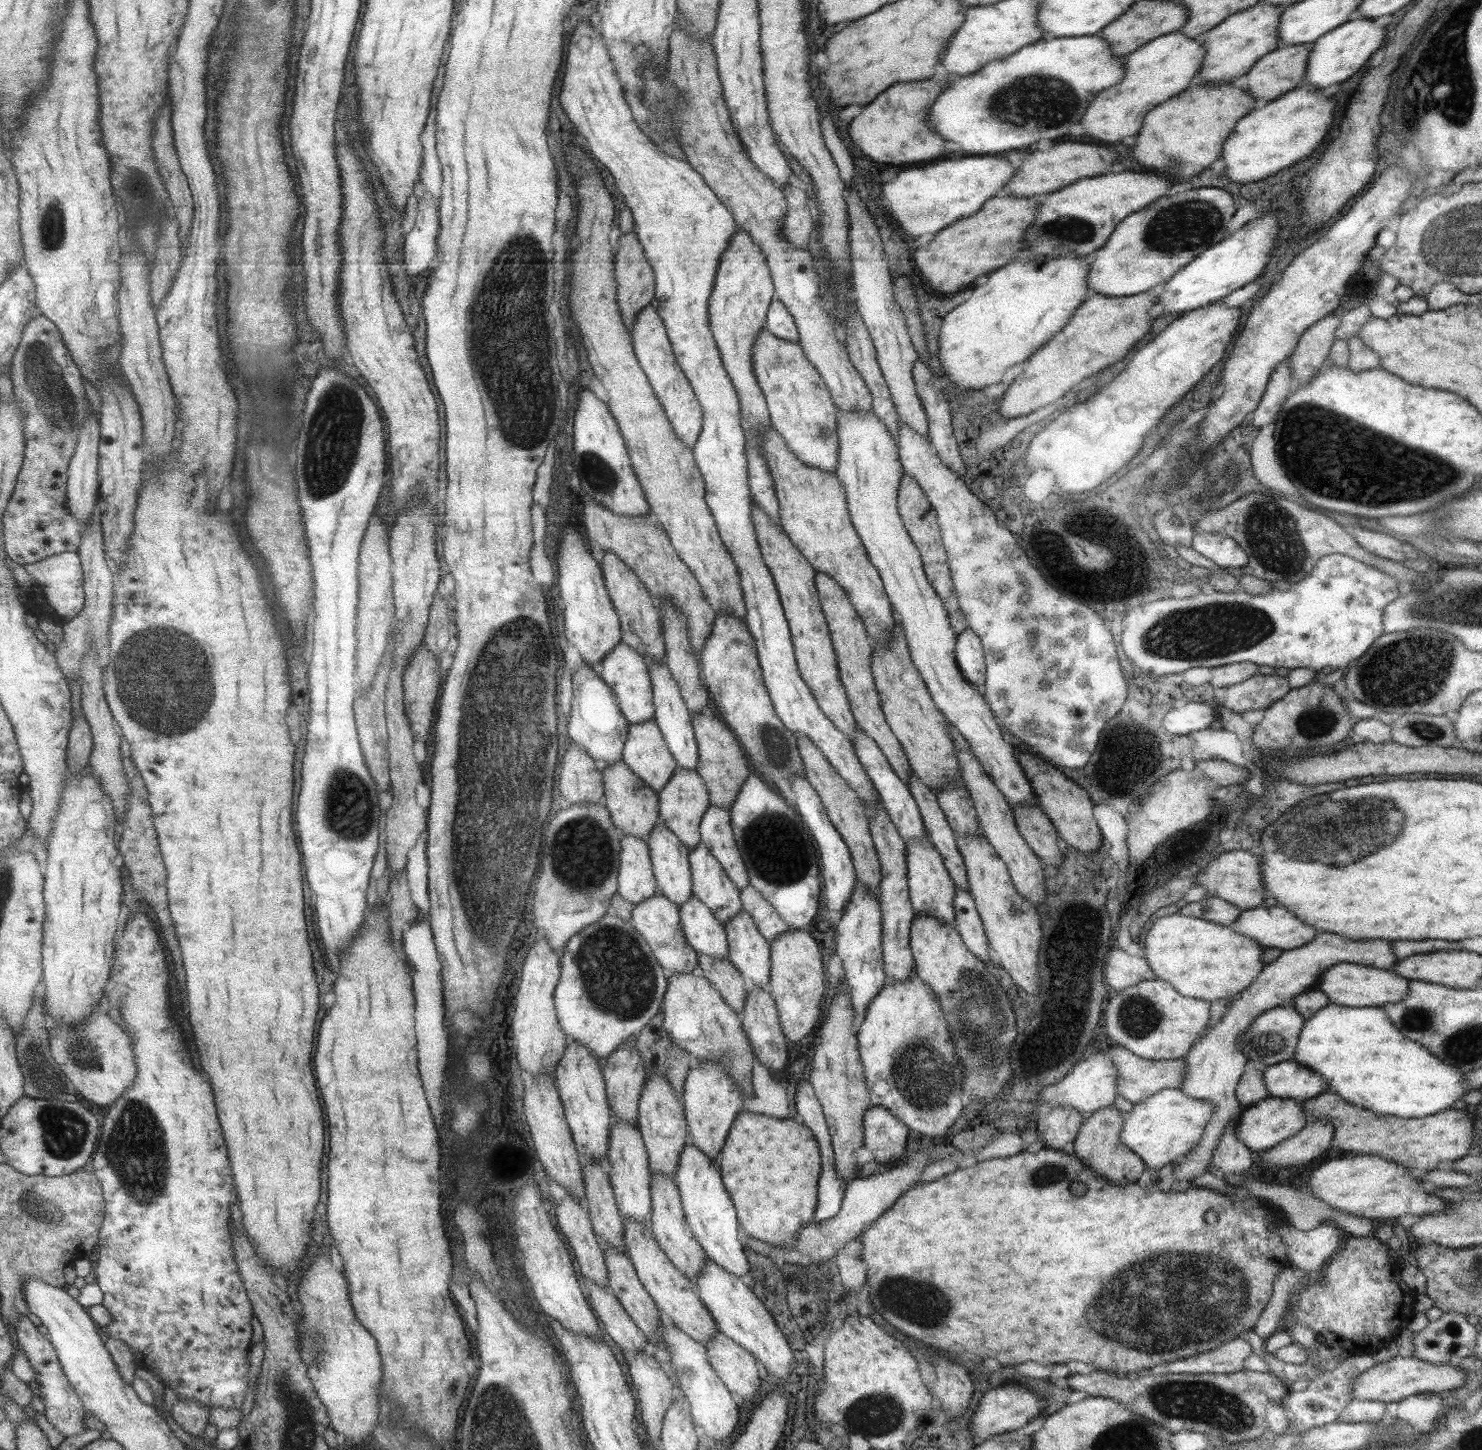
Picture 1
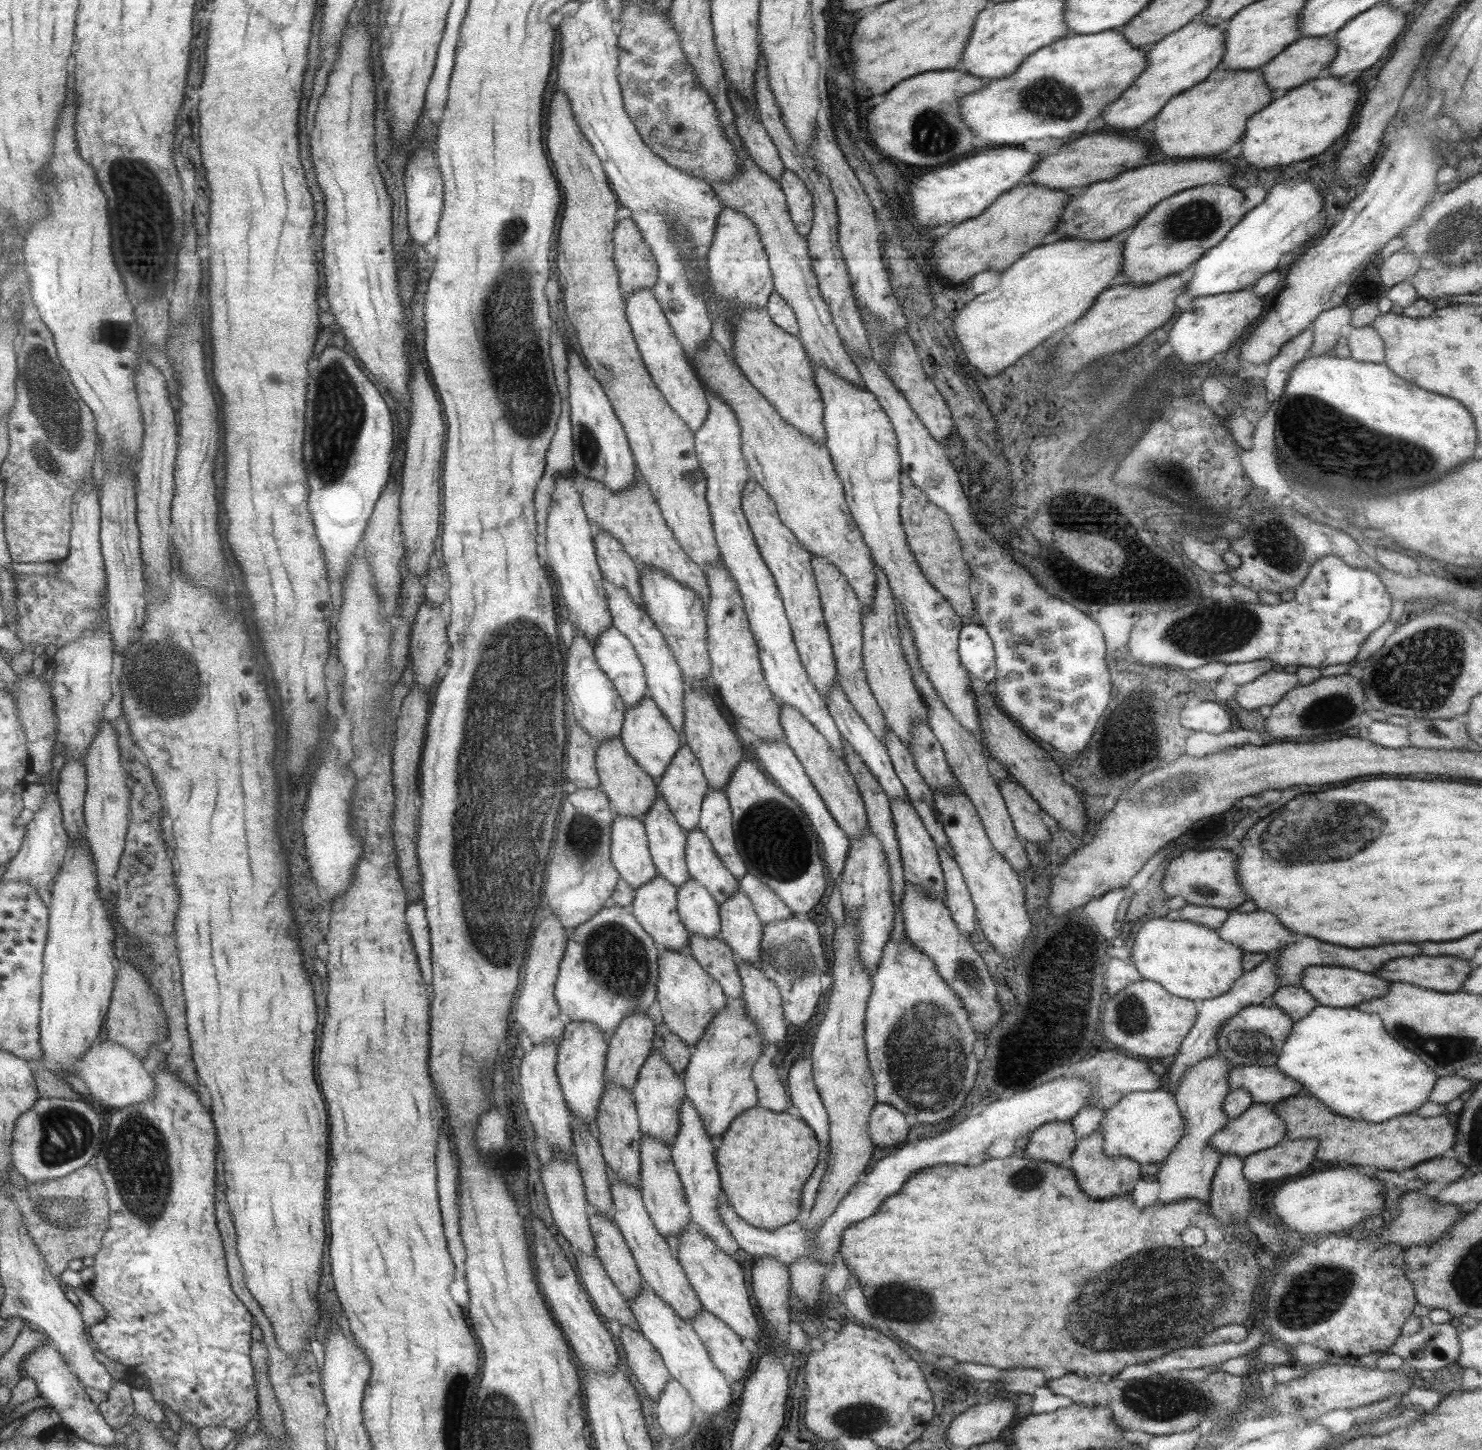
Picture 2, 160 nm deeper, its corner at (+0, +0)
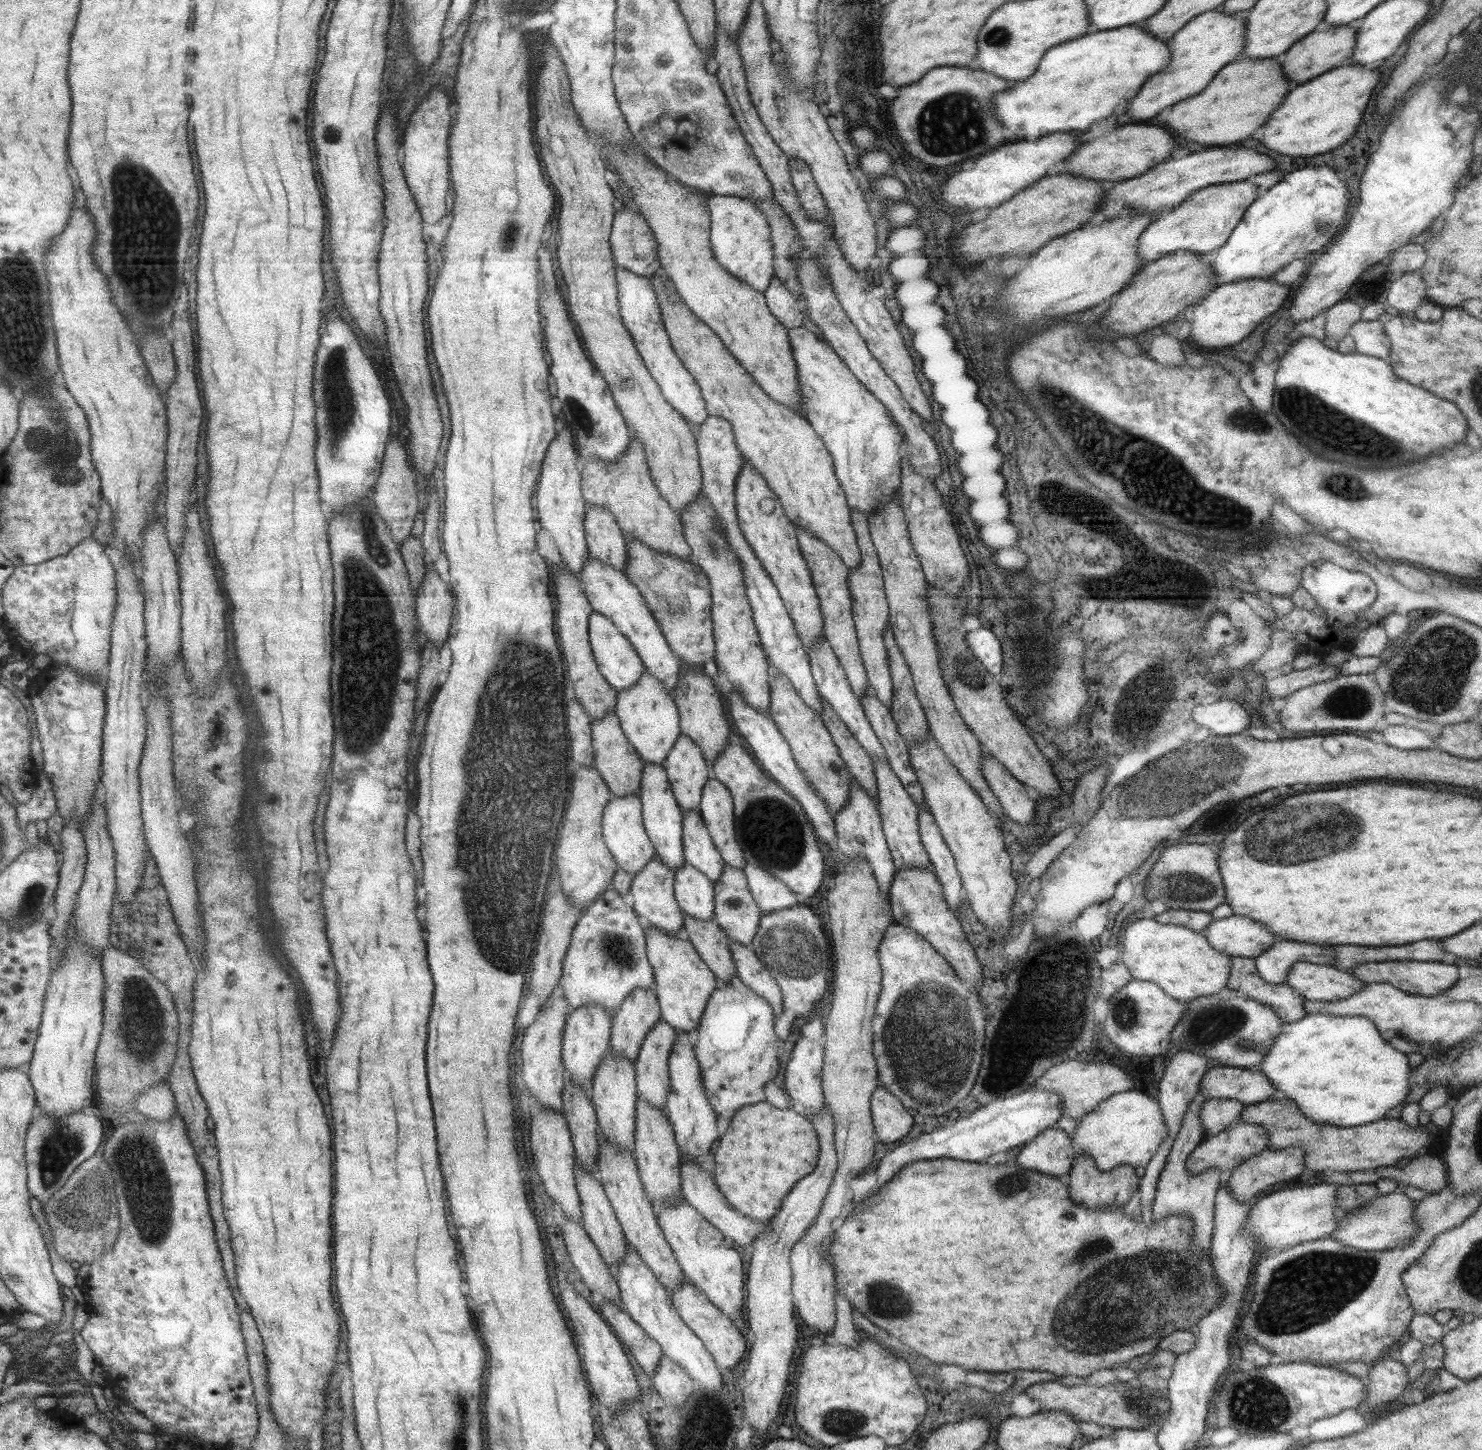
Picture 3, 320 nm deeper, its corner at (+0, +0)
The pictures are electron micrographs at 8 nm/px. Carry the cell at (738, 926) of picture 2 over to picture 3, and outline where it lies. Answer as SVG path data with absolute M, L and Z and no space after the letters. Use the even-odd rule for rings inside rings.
M726 864L717 880L712 882L712 887L714 890L713 922L717 923L719 928L726 932L729 940L749 946L753 935L757 931L762 912L749 892L743 869Z

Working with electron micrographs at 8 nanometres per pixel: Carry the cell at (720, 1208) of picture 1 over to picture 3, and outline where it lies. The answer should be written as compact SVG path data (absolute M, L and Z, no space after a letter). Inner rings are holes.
M676 1031L677 1041L671 1045L668 1058L669 1092L664 1110L672 1124L678 1150L686 1161L701 1162L717 1138L717 1115L705 1096L699 1064L685 1031Z

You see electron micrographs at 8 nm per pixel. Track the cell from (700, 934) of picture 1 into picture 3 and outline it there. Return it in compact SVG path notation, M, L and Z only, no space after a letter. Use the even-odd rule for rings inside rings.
M689 863L674 870L674 897L684 916L711 920L714 910L712 882Z

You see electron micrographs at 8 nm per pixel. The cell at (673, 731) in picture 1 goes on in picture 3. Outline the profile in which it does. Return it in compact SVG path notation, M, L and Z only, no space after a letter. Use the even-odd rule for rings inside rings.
M590 554L585 557L580 569L581 574L578 580L592 610L606 616L619 629L619 632L632 644L644 668L657 677L657 680L660 680L672 694L672 688L681 674L678 671L681 662L669 648L638 588L627 579L623 572L615 570L616 568L610 564L605 564Z

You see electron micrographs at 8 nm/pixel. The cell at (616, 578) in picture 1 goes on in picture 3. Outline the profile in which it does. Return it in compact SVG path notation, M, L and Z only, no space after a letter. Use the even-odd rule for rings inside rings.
M587 504L582 516L586 549L592 557L623 572L626 561L626 536L606 508Z

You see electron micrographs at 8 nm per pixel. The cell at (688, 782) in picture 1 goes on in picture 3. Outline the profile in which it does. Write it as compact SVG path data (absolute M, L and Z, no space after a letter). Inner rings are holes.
M681 733L662 762L671 792L682 814L698 810L701 790L710 779L709 764L701 749Z

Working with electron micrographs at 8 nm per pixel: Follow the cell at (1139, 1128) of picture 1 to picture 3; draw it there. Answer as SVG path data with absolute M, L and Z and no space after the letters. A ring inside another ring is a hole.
M1133 1088L1129 1091L1112 1094L1098 1102L1091 1112L1085 1113L1077 1121L1074 1131L1068 1136L1071 1143L1079 1146L1079 1150L1086 1152L1093 1159L1095 1166L1101 1172L1107 1172L1120 1164L1128 1164L1134 1169L1138 1166L1144 1167L1166 1134L1167 1129L1157 1101L1143 1092L1135 1092Z

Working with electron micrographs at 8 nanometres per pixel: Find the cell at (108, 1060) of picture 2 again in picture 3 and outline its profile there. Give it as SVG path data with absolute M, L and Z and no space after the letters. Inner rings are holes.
M165 1081L158 1082L144 1090L136 1100L136 1110L148 1118L167 1122L176 1116L178 1104L172 1085Z

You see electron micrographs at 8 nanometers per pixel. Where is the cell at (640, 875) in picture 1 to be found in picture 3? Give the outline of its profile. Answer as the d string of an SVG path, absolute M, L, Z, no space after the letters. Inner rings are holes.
M638 796L615 797L603 808L601 819L602 837L608 852L614 858L616 865L632 876L655 856L653 846L643 828L641 808Z

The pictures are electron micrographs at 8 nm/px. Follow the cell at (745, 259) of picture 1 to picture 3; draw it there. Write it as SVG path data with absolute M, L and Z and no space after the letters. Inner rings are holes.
M711 195L706 200L710 212L710 245L715 260L730 274L763 292L774 275L772 240L767 217L749 199Z

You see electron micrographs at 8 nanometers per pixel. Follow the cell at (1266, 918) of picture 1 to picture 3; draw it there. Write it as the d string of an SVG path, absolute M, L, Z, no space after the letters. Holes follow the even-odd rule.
M1232 915L1213 920L1202 931L1211 948L1229 957L1255 958L1272 944L1273 934L1261 928L1261 924L1247 918Z

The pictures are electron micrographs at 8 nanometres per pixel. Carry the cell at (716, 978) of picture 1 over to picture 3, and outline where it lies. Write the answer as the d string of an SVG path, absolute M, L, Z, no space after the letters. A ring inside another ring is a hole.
M684 916L682 934L695 947L701 960L719 982L735 980L736 968L730 953L729 938L713 920Z

